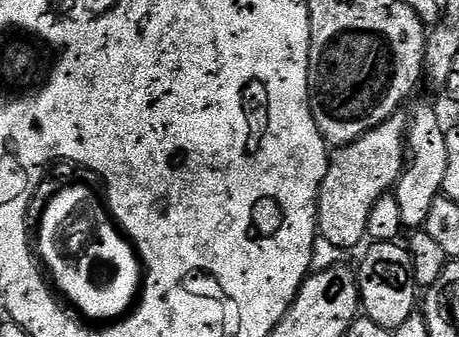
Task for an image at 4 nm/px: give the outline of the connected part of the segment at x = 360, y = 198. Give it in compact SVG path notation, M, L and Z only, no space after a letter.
M396 114L352 144L336 147L327 161L327 173L319 187L317 232L335 248L355 248L367 235L369 210L377 198L388 195L399 181L405 167L405 141L409 127L406 119Z

